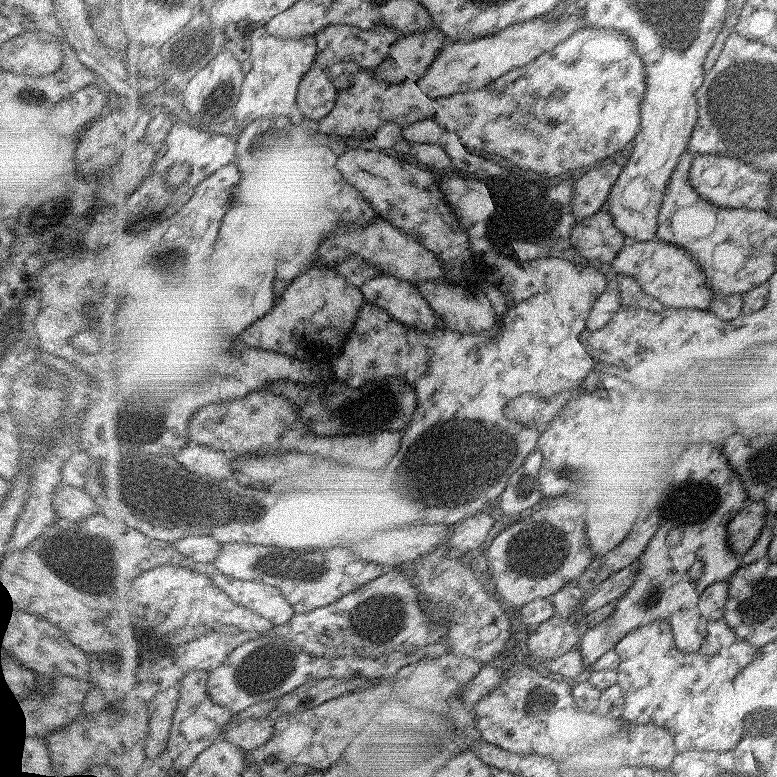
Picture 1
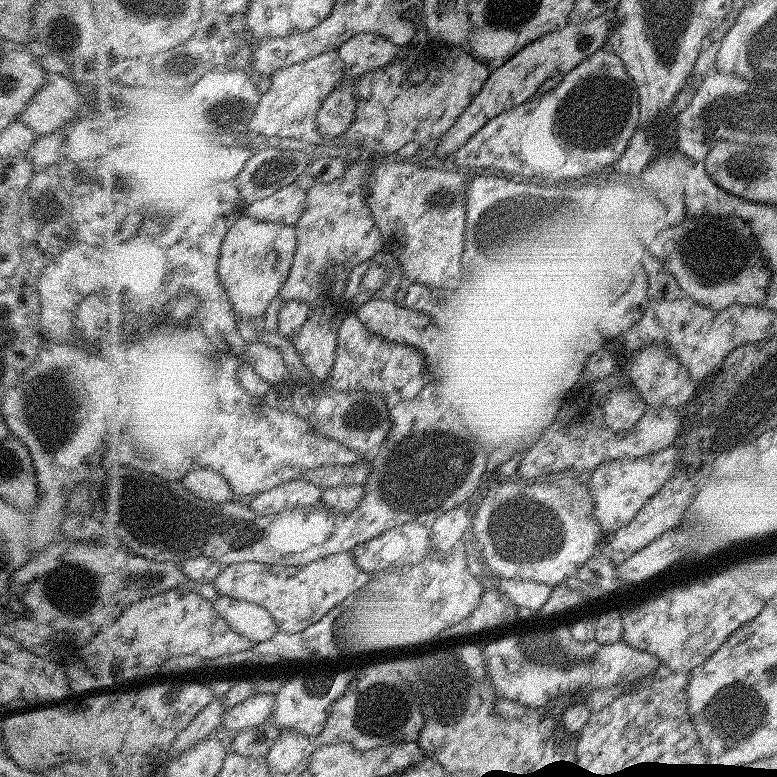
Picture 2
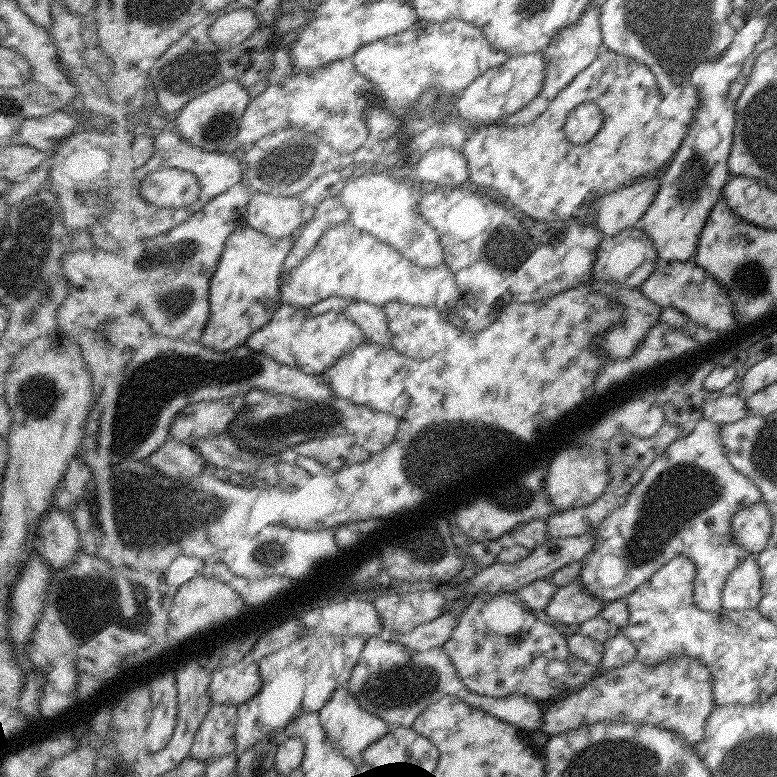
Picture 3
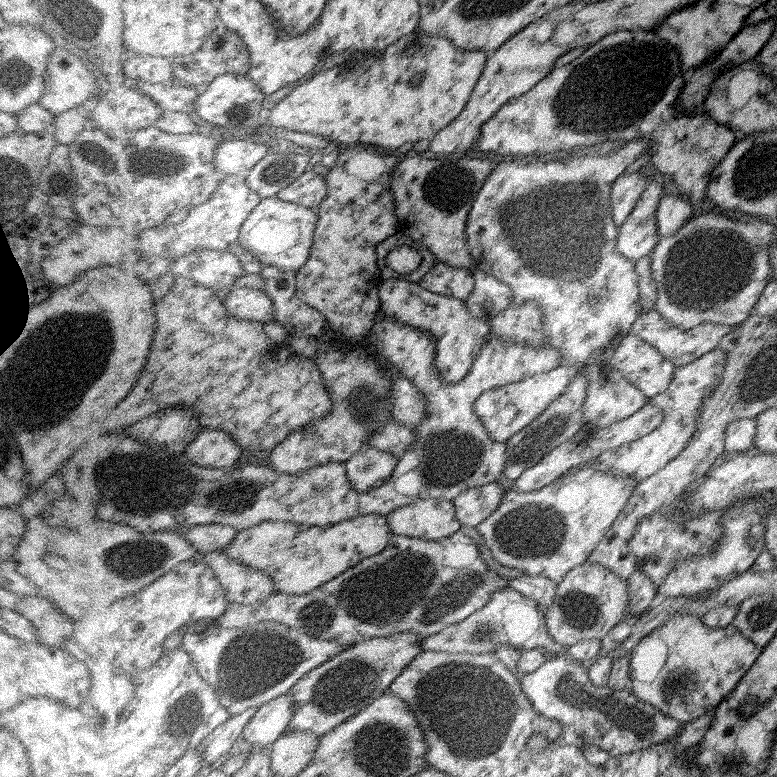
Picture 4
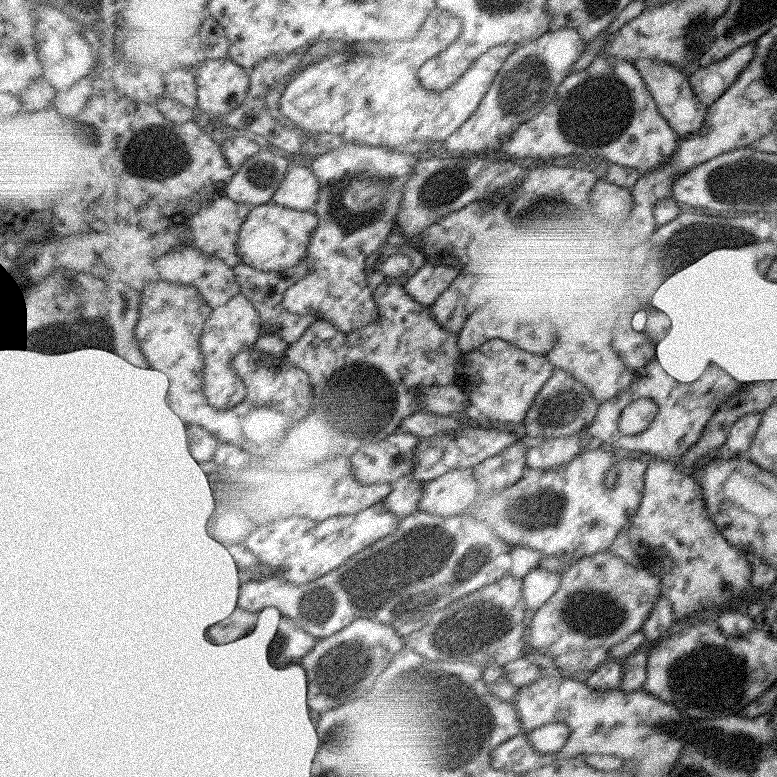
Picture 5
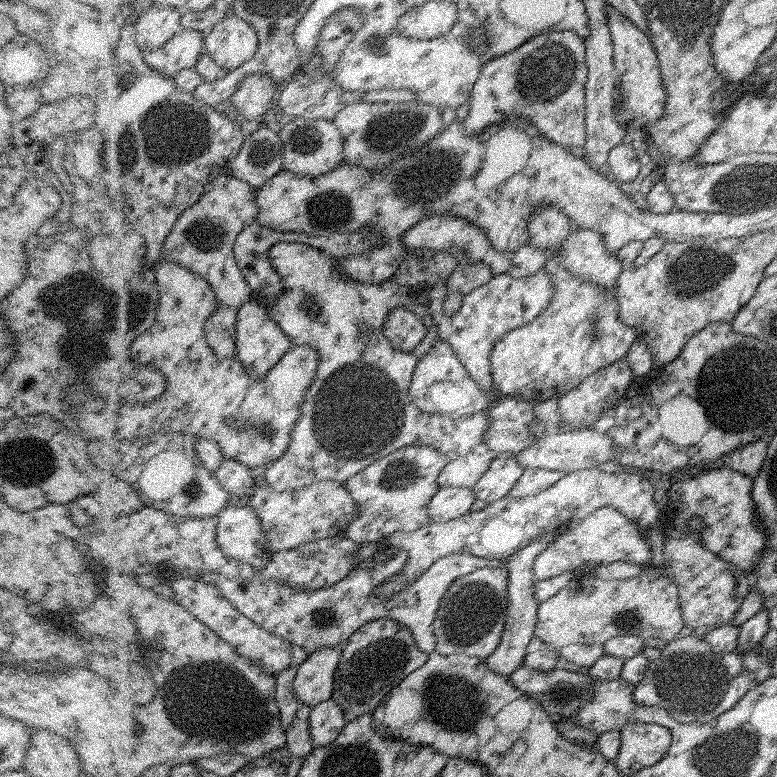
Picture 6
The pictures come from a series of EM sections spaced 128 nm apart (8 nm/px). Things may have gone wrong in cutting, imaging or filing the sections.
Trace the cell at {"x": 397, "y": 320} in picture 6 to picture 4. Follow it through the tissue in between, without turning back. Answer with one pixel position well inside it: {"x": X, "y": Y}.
{"x": 343, "y": 283}

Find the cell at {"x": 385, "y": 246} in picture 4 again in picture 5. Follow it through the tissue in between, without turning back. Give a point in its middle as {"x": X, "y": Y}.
{"x": 373, "y": 265}

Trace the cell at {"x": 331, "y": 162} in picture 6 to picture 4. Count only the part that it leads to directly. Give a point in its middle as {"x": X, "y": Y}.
{"x": 310, "y": 193}

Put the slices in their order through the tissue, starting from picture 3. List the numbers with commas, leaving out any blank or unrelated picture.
3, 1, 2, 4, 5, 6

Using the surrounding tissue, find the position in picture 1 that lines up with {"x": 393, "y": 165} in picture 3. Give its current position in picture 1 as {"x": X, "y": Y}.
{"x": 377, "y": 149}

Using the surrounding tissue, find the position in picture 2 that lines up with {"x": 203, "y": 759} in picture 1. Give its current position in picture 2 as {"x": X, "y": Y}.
{"x": 174, "y": 751}

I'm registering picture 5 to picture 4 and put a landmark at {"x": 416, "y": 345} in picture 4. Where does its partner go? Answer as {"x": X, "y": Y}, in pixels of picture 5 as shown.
{"x": 399, "y": 344}

